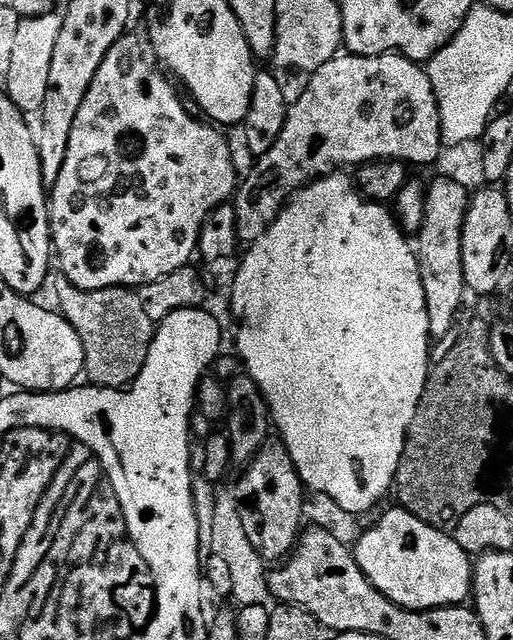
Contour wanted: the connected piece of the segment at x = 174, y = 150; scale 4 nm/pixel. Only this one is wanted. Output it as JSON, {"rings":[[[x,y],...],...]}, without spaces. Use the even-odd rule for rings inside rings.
{"rings":[[[133,31],[126,32],[114,43],[106,58],[103,59],[102,66],[96,72],[94,82],[91,83],[86,98],[83,99],[79,113],[75,116],[70,145],[67,147],[66,163],[59,173],[58,182],[51,188],[49,225],[53,229],[55,257],[56,260],[61,260],[61,269],[65,272],[64,280],[70,281],[76,289],[88,291],[140,287],[147,283],[155,283],[175,271],[186,268],[192,262],[189,260],[198,252],[201,229],[205,222],[212,216],[214,210],[226,204],[239,188],[239,176],[237,177],[237,169],[233,166],[233,153],[229,150],[224,135],[221,134],[224,132],[187,113],[179,93],[173,90],[174,82],[163,72],[157,54],[153,52],[152,44],[142,34],[141,37]]]}

